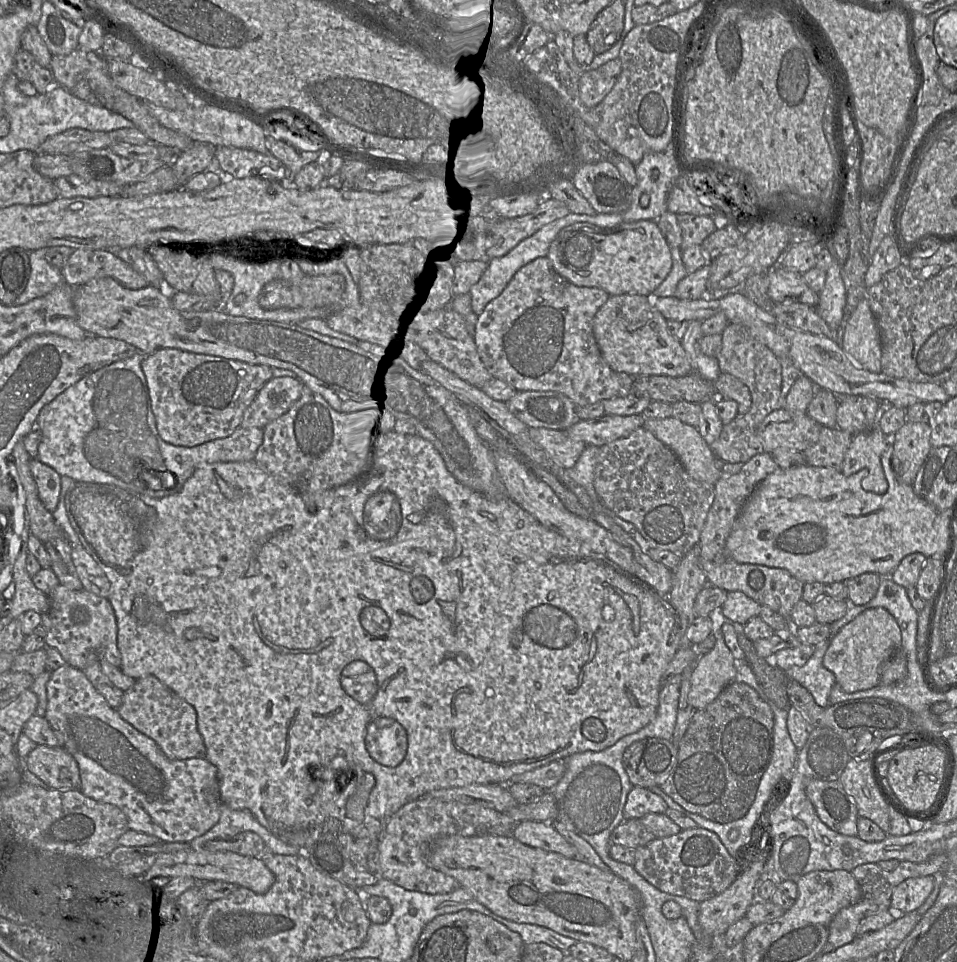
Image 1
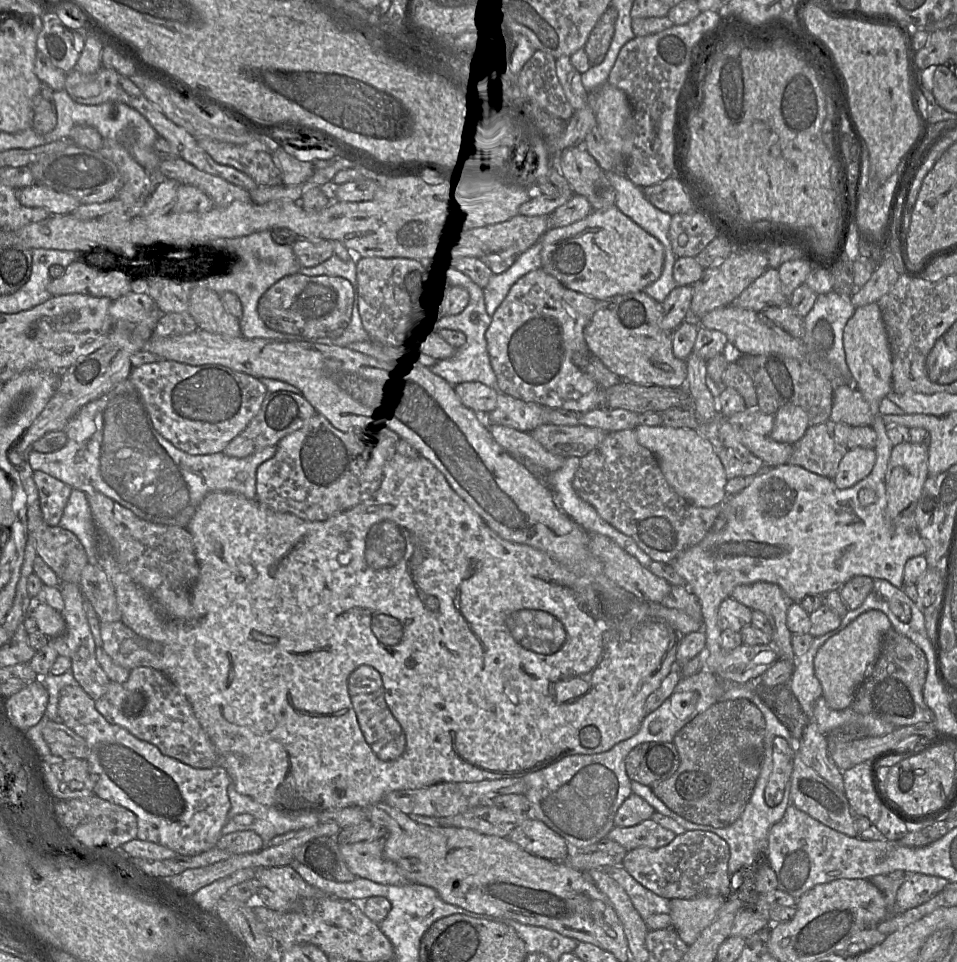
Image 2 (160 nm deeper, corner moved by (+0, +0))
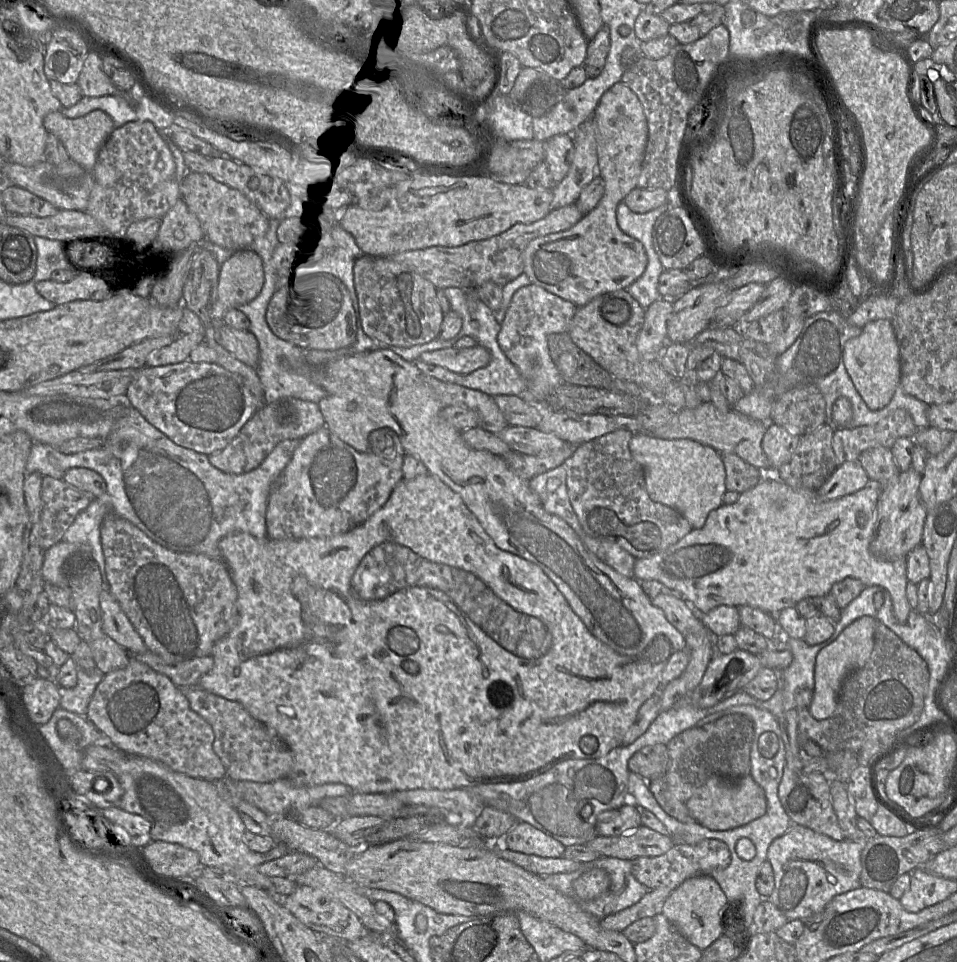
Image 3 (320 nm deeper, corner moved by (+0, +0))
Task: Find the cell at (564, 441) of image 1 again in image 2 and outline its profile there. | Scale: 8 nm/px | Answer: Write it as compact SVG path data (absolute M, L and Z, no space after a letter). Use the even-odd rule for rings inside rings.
M489 424L488 428L493 439L505 451L521 461L535 465L537 469L553 472L565 462L565 457L547 451L530 432L497 424Z

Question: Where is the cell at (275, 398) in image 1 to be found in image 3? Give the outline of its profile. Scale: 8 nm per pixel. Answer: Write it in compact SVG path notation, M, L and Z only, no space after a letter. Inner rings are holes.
M296 398L265 403L223 450L209 455L208 459L212 466L224 473L245 474L256 469L281 441L300 440L324 426L323 415L316 403Z

